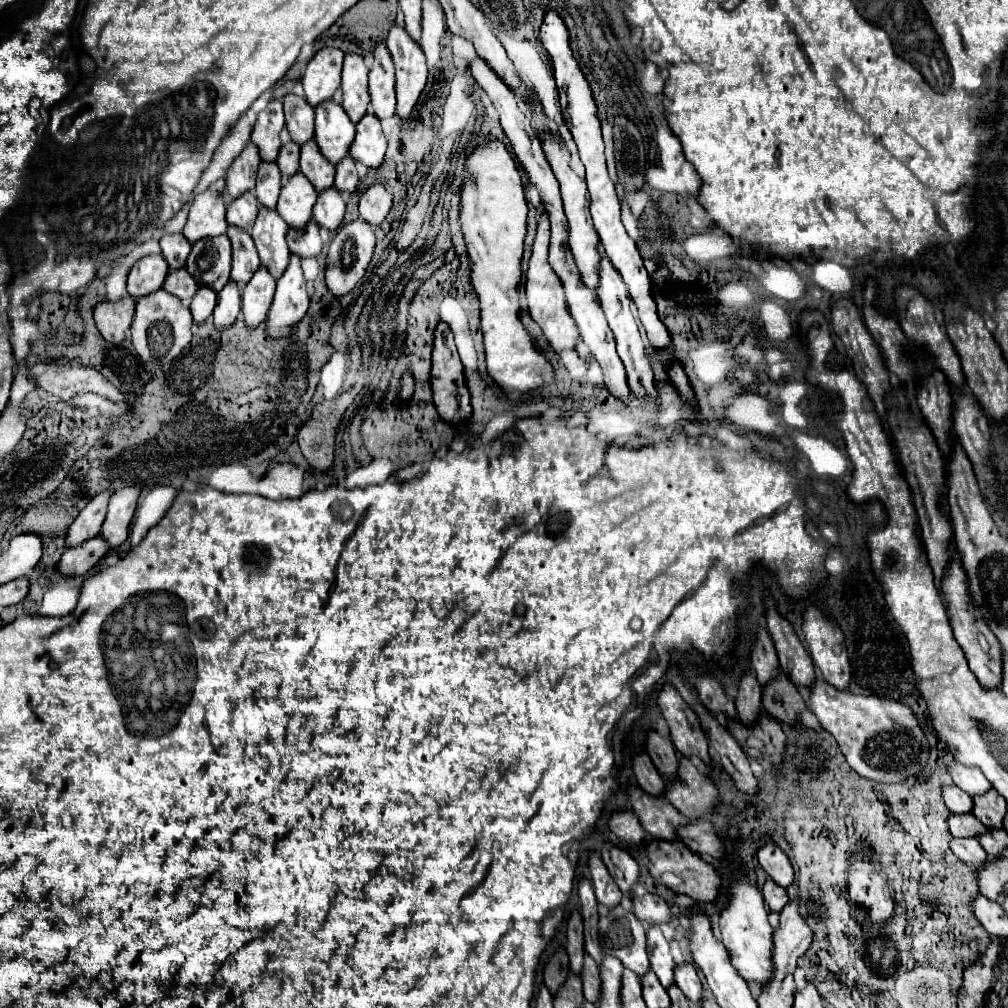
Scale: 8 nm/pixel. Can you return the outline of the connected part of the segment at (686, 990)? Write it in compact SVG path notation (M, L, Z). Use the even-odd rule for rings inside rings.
M678 965L676 967L676 985L682 989L682 993L692 1001L696 1003L696 1007L700 1005L702 1001L702 983L696 975L696 969L692 965Z

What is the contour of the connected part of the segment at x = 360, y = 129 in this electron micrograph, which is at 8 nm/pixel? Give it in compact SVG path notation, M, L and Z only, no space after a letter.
M368 113L358 125L356 125L356 139L350 147L350 157L354 161L364 163L368 169L378 169L384 161L386 153L386 137L382 133L380 121L376 115Z

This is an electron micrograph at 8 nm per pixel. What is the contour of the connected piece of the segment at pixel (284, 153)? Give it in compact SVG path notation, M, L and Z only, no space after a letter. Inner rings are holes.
M292 141L280 149L280 155L276 159L278 169L284 177L292 177L298 173L298 161L300 161L300 147Z

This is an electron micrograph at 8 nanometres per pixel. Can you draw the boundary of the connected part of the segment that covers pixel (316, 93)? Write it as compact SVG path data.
M320 49L308 63L302 77L306 101L310 107L318 107L324 101L330 101L340 87L344 53L340 49Z

